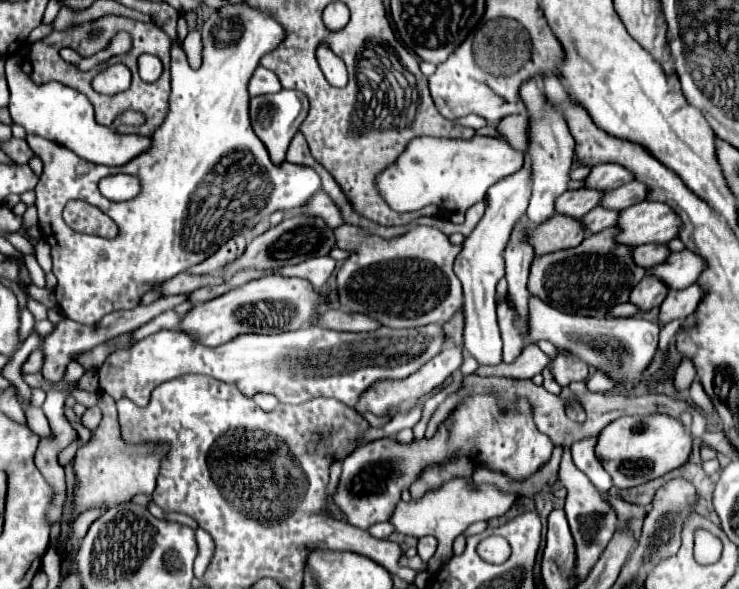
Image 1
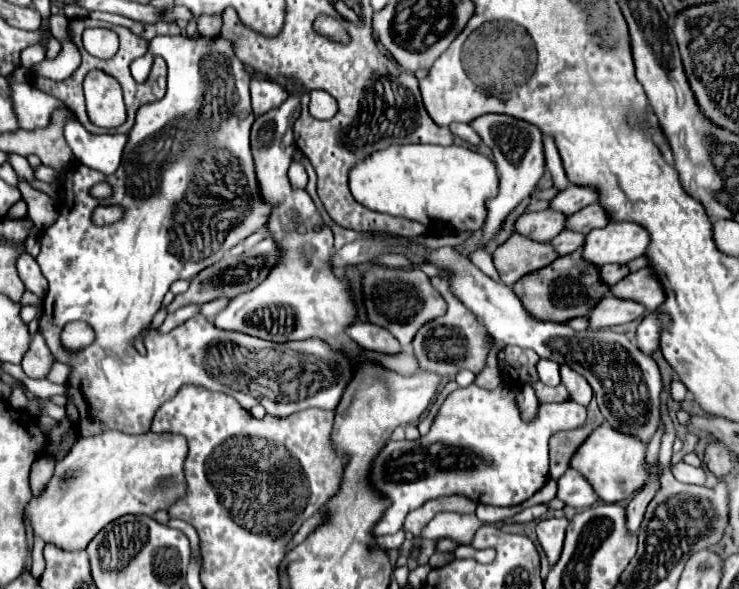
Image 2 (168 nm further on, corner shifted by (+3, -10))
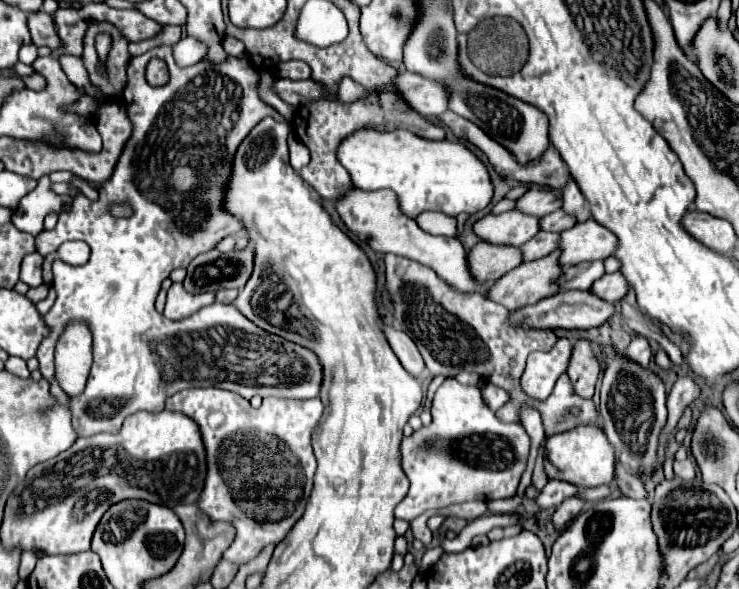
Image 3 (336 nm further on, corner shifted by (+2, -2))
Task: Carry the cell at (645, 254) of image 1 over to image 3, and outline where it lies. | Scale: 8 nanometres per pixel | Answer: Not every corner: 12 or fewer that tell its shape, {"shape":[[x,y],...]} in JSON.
{"shape":[[600,260],[582,262],[562,272],[560,290],[588,290],[604,274]]}

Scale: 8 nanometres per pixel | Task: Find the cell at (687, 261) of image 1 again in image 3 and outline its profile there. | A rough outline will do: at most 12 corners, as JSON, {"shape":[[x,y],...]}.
{"shape":[[622,272],[606,274],[590,286],[600,300],[616,304],[628,290]]}

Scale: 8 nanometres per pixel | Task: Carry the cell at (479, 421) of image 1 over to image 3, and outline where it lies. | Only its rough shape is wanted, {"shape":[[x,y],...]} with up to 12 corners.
{"shape":[[444,380],[402,440],[396,518],[512,498],[530,438]]}

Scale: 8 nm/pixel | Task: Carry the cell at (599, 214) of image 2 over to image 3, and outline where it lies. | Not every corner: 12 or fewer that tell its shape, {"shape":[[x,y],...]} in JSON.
{"shape":[[564,210],[546,214],[540,230],[564,232],[576,224],[576,218]]}

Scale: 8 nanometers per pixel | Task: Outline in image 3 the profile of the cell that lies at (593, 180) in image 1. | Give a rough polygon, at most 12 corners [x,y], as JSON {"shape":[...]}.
{"shape":[[532,186],[516,210],[542,218],[562,208],[560,194]]}

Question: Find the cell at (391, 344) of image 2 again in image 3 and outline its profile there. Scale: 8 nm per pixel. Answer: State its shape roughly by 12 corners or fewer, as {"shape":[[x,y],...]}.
{"shape":[[384,326],[384,334],[414,378],[424,378],[424,360],[404,332]]}

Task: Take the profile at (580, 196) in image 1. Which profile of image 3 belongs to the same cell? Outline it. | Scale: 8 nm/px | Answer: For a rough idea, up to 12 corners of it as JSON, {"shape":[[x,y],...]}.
{"shape":[[516,210],[474,222],[488,244],[522,246],[538,218]]}

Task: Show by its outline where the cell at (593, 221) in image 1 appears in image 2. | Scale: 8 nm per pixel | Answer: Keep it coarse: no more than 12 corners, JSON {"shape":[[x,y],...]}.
{"shape":[[563,230],[551,244],[559,256],[585,244],[585,234]]}

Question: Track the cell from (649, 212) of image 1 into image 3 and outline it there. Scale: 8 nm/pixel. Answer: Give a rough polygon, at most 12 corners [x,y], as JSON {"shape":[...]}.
{"shape":[[590,218],[562,232],[568,268],[606,260],[616,236]]}

